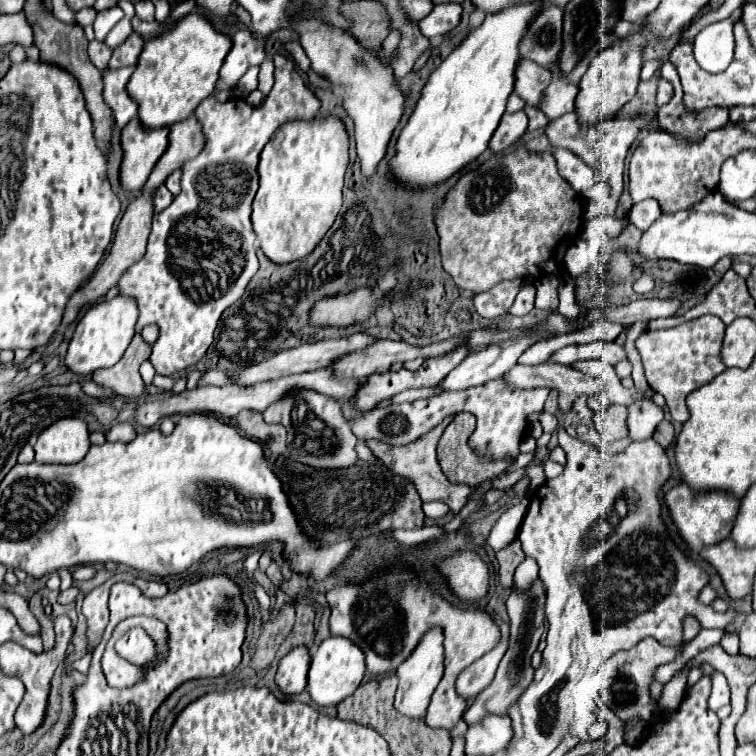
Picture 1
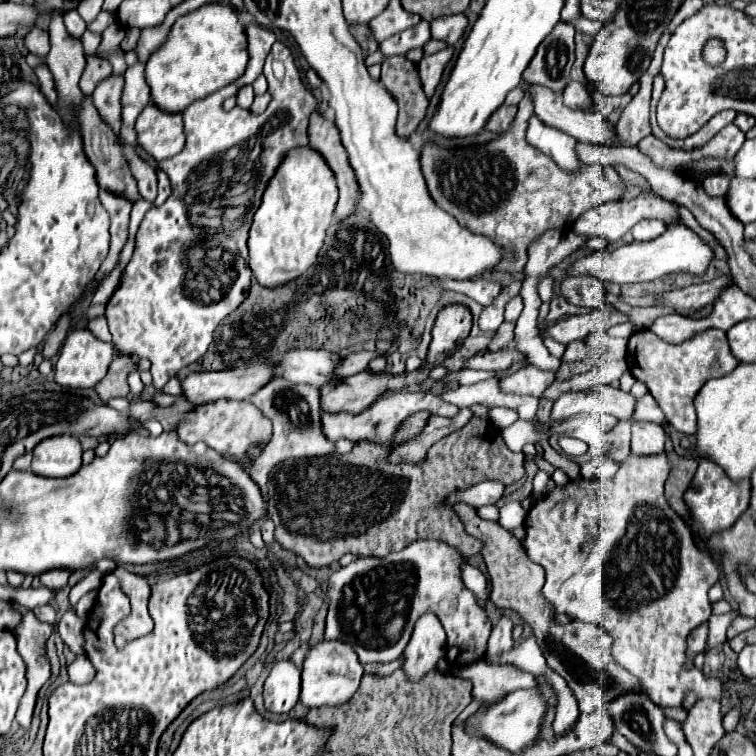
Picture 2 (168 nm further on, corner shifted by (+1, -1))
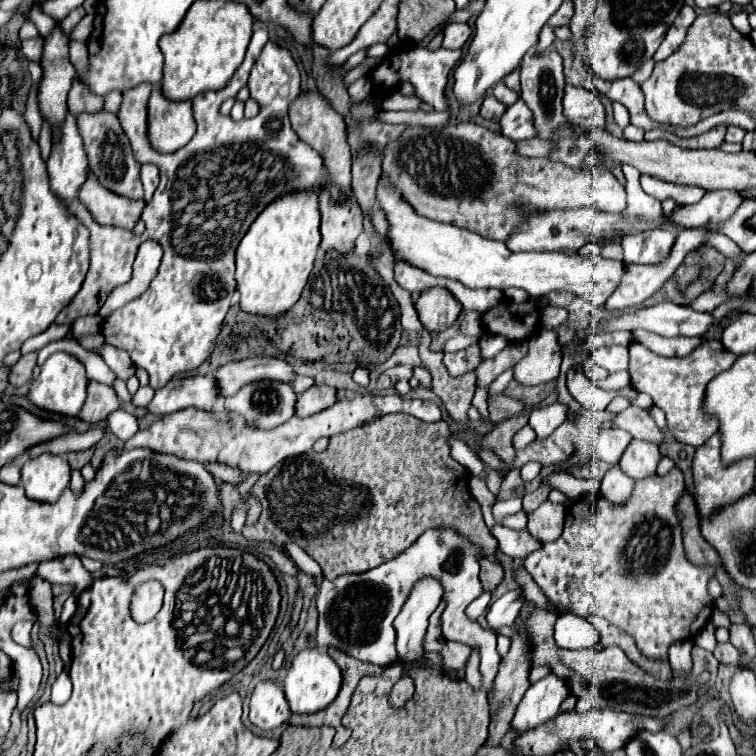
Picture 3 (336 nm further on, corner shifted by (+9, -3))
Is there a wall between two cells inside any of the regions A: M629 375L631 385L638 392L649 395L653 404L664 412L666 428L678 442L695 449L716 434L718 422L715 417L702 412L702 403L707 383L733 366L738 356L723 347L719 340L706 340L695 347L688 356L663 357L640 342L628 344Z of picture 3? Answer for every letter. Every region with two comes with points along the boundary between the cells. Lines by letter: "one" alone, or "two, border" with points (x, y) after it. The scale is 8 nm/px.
A: one

